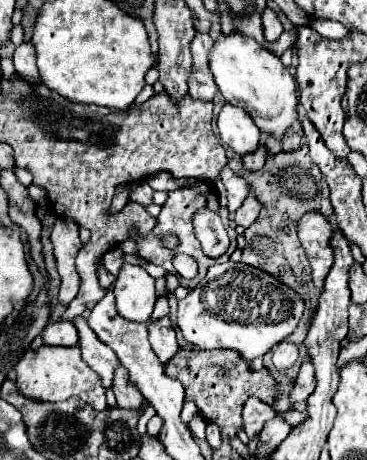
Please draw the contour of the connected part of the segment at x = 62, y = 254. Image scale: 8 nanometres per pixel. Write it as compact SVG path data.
M57 218L51 230L51 242L57 268L63 280L59 290L59 302L69 304L79 294L79 284L81 284L79 272L75 268L75 256L81 250L79 224L71 218Z

